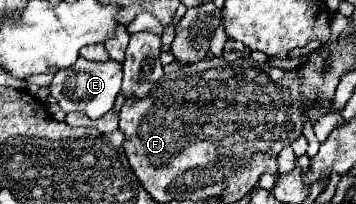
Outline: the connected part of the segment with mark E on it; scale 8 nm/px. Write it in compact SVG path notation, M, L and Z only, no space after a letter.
M78 58L72 68L64 68L54 74L54 80L50 84L48 96L52 96L58 106L68 112L84 112L92 120L104 116L108 110L112 110L114 100L122 86L122 62L106 60L106 62L88 62L86 58Z

